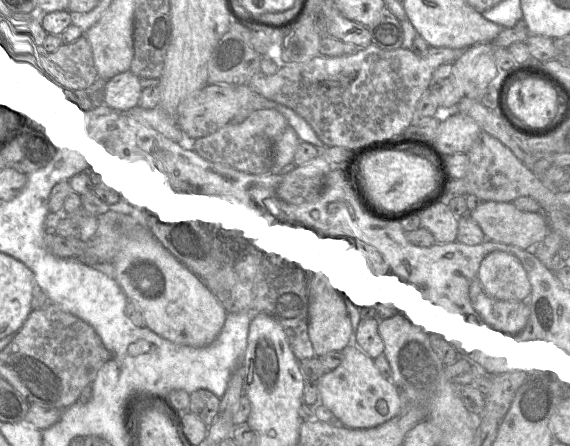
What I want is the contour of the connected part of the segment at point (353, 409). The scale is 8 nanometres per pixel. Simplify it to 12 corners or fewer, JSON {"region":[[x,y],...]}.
{"region":[[355,341],[316,381],[342,425],[379,426],[401,392]]}

